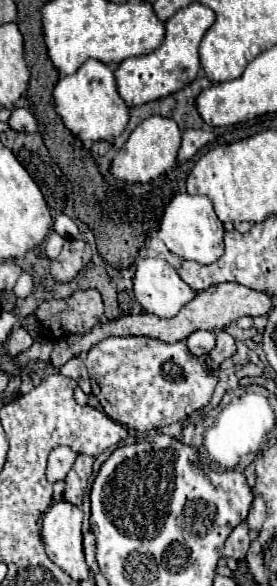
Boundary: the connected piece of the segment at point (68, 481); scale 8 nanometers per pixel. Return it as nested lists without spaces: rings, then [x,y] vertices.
[[[79,454],[73,468],[69,470],[67,478],[65,478],[65,500],[75,504],[75,506],[81,506],[81,500],[83,500],[83,494],[85,494],[85,488],[87,488],[87,482],[93,474],[93,462],[95,458],[93,456],[87,456],[87,454]]]

